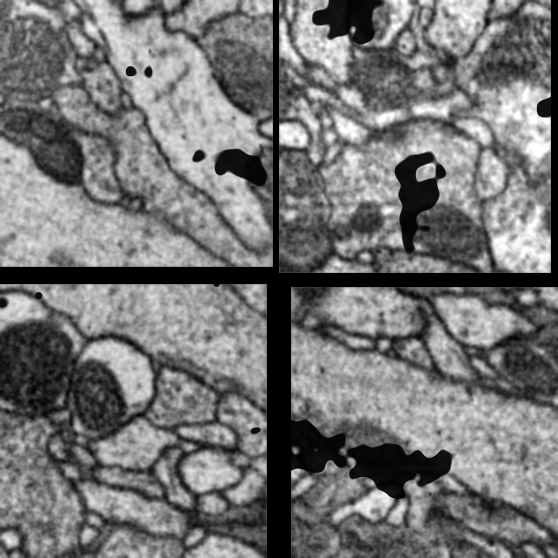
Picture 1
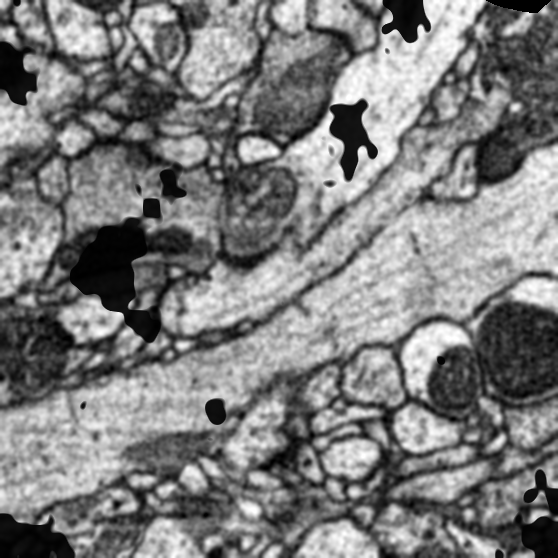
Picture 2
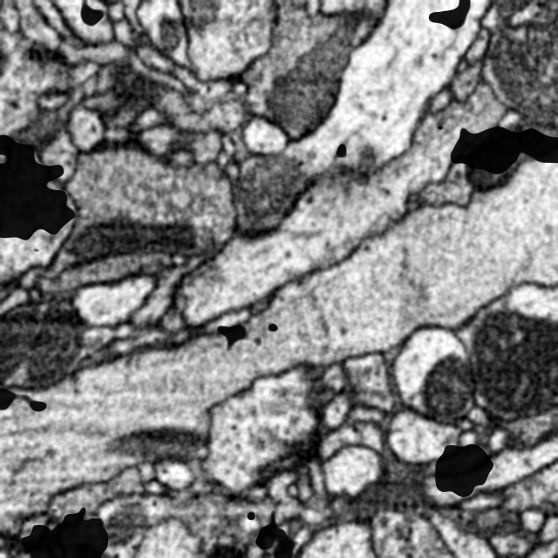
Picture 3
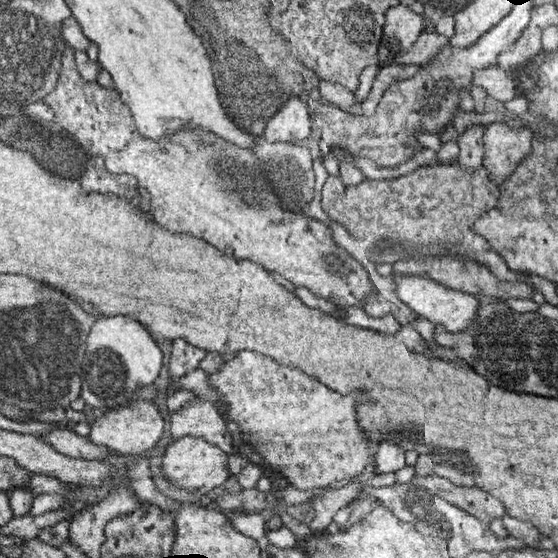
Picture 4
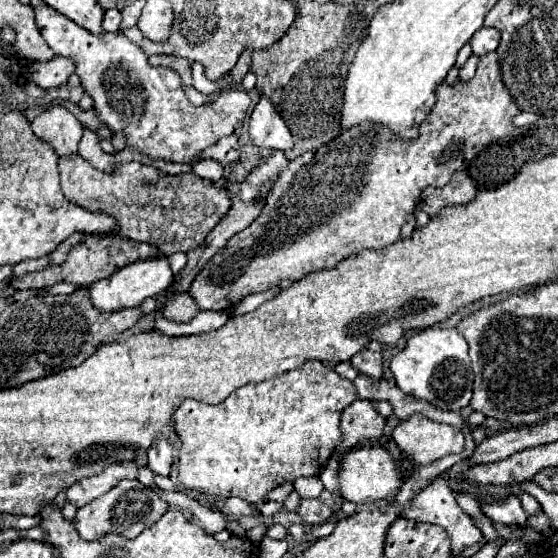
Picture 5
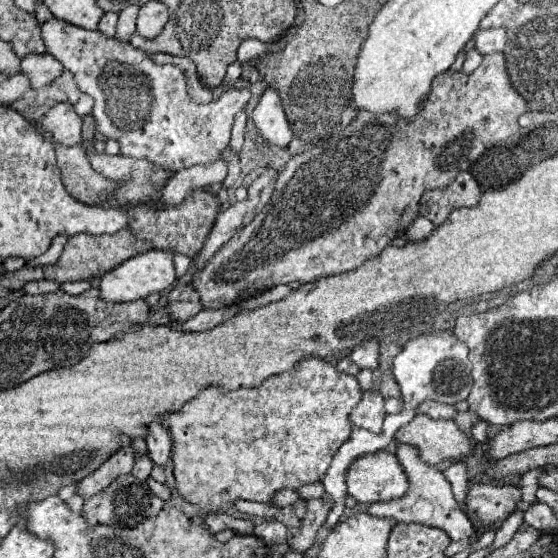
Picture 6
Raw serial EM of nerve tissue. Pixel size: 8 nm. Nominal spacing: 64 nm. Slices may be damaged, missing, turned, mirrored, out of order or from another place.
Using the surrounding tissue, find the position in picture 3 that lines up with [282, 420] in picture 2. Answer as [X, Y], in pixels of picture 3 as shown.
[275, 430]

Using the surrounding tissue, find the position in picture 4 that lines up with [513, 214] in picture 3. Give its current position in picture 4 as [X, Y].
[41, 204]

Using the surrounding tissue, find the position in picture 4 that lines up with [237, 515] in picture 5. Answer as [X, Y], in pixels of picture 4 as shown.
[317, 505]

